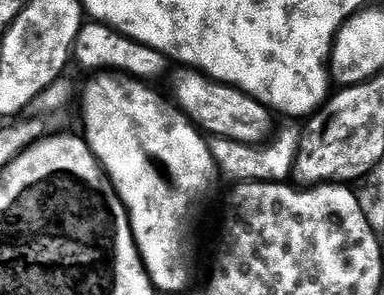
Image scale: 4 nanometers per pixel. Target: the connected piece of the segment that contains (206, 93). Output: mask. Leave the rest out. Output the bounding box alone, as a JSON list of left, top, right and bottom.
[171,68,275,146]

